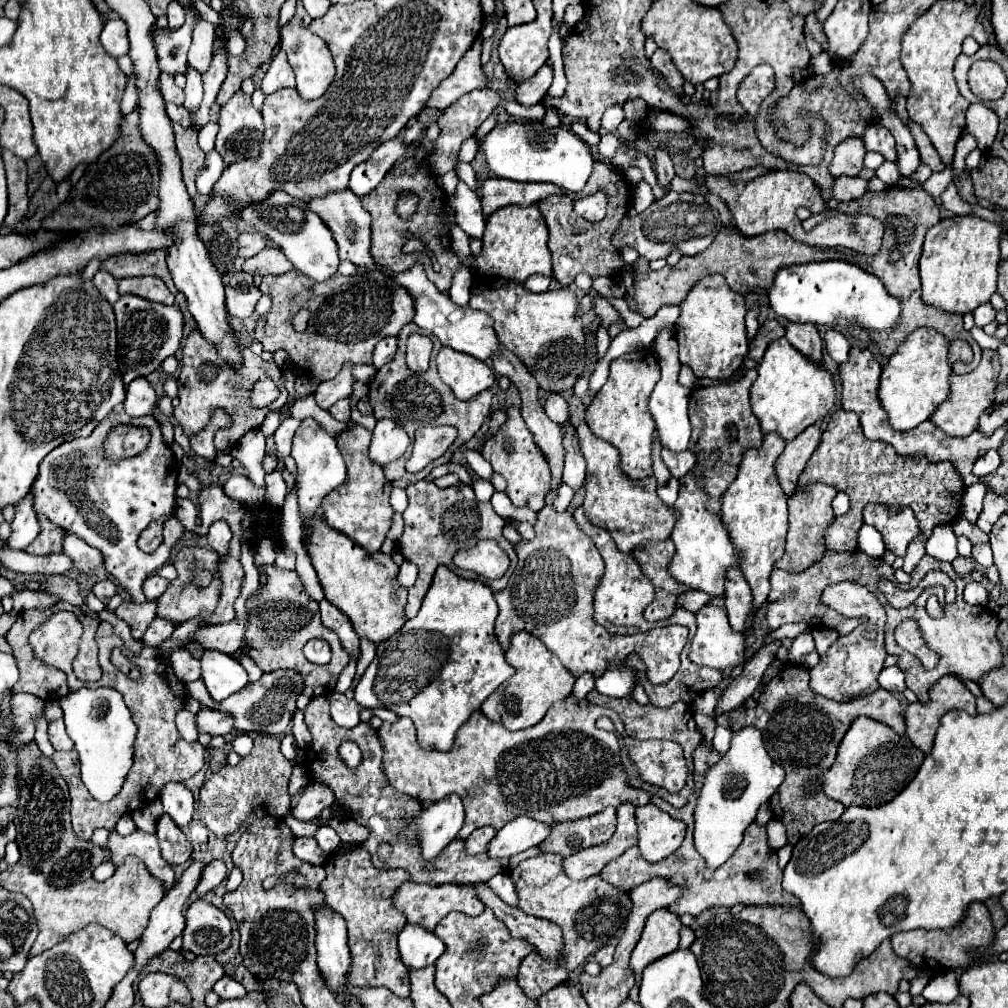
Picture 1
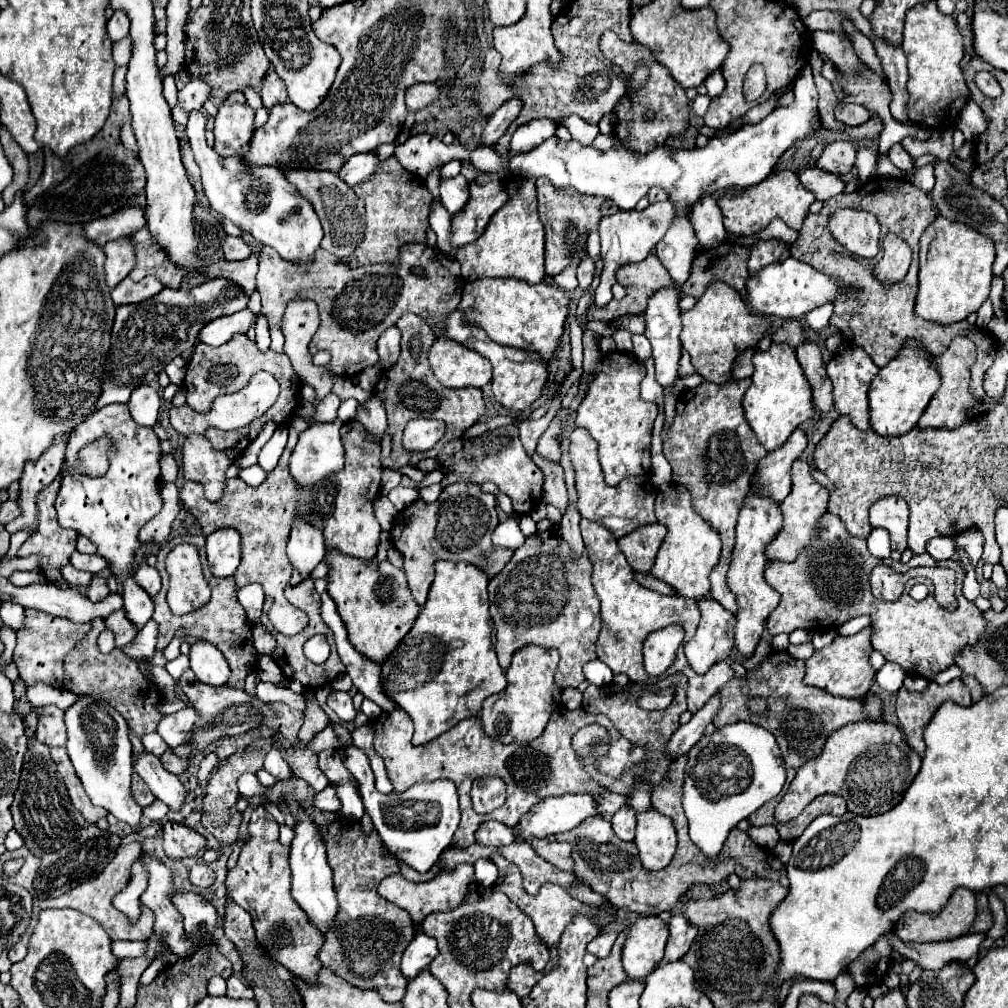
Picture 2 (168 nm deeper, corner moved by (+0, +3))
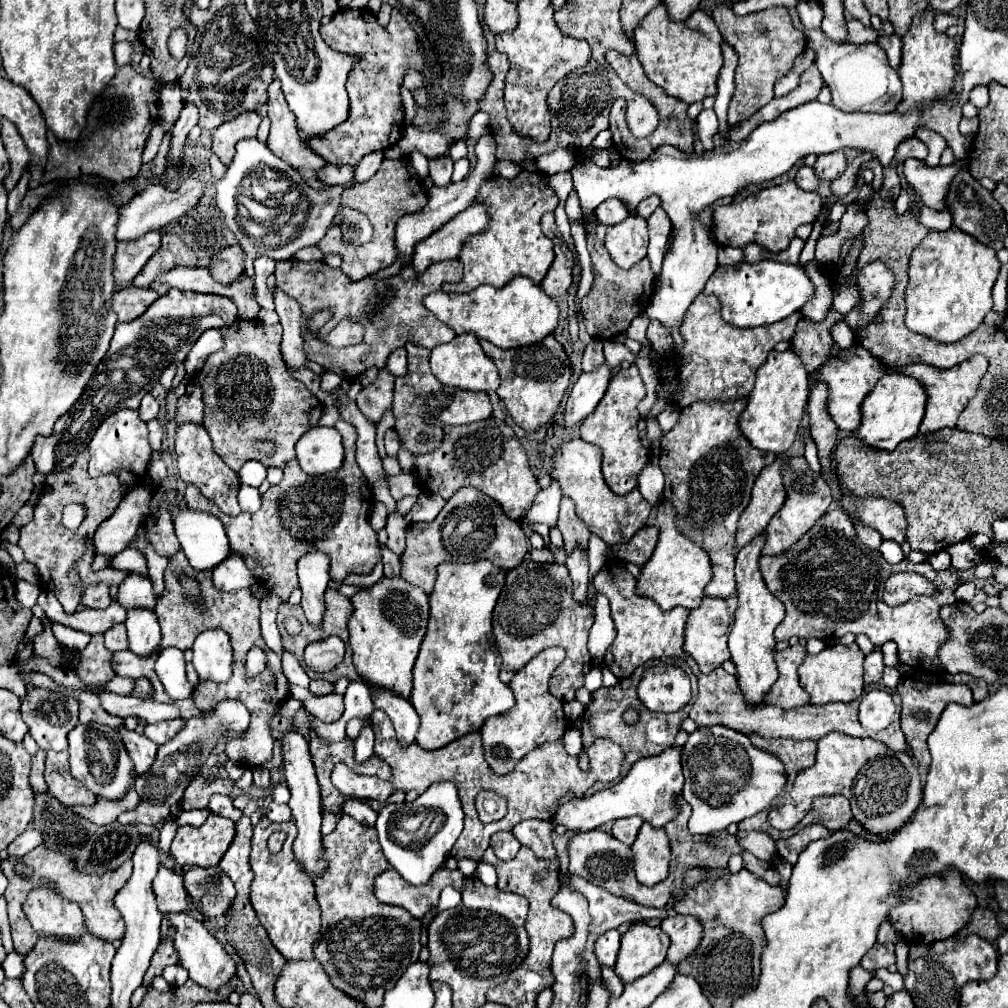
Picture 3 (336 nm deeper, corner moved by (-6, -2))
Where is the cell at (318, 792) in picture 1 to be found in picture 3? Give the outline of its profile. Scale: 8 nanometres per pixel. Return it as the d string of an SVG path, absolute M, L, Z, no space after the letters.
M354 798L346 800L344 812L350 814L354 820L358 820L362 826L374 826L374 822L378 818L378 814L368 804L364 804L360 800L354 800Z

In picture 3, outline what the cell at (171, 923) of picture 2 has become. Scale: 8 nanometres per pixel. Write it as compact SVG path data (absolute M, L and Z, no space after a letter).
M184 912L182 914L166 914L166 918L170 920L170 926L176 928L174 946L180 954L180 964L188 970L190 978L208 990L220 990L222 986L226 986L236 974L236 964L226 954L224 946L204 928L204 924L200 924L194 918L188 918L188 914L184 914Z

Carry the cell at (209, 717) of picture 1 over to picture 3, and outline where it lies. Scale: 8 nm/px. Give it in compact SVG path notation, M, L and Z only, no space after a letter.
M168 720L168 722L156 722L156 724L146 724L144 726L144 736L150 738L156 744L164 744L168 738L176 736L176 730L180 730L180 724L184 720Z

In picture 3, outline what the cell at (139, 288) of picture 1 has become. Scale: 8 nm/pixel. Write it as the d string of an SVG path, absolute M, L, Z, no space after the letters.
M128 286L118 290L112 296L112 310L118 316L118 322L132 322L146 312L146 308L156 300L156 292L148 288Z

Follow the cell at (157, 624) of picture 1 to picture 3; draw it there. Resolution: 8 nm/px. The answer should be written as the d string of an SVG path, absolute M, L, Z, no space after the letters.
M124 650L124 652L114 652L112 656L112 670L118 674L118 676L124 676L124 678L142 678L142 676L148 676L148 680L152 682L154 687L154 698L161 703L172 704L173 701L165 693L163 685L159 681L156 672L154 672L154 662L156 662L156 652L144 660L140 660L138 656L134 656L130 650Z

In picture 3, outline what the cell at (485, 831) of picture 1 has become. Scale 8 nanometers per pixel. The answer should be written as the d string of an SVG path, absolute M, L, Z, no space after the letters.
M498 832L498 834L492 836L492 840L490 840L490 848L496 852L496 856L498 856L500 860L512 860L522 846L520 846L520 842L512 836L512 832Z

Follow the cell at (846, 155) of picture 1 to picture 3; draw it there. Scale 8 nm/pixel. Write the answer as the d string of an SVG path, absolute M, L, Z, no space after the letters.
M832 152L832 154L824 154L818 156L814 162L814 172L818 180L834 180L836 176L840 176L846 168L846 158L842 152Z

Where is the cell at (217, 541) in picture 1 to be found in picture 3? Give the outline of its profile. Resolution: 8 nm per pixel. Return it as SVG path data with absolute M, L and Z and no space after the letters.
M240 554L230 556L228 560L224 560L224 564L220 564L220 568L214 568L212 580L214 580L214 586L222 592L234 592L234 590L250 588L252 584L256 584L256 578L246 568L244 558Z

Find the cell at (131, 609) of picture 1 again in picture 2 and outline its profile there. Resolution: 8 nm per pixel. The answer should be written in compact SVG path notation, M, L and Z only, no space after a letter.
M124 609L114 611L114 615L106 617L106 627L114 633L116 647L128 645L138 635L138 627L126 617L126 611Z

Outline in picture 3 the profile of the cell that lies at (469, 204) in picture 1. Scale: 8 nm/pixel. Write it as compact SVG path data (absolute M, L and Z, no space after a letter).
M448 154L438 156L438 158L430 158L428 166L430 166L430 178L436 186L448 186L450 184L452 158Z

